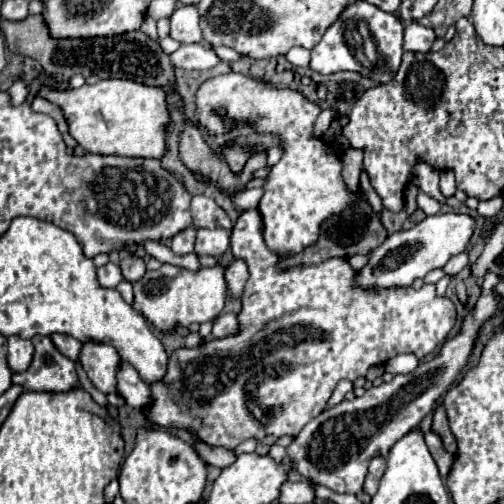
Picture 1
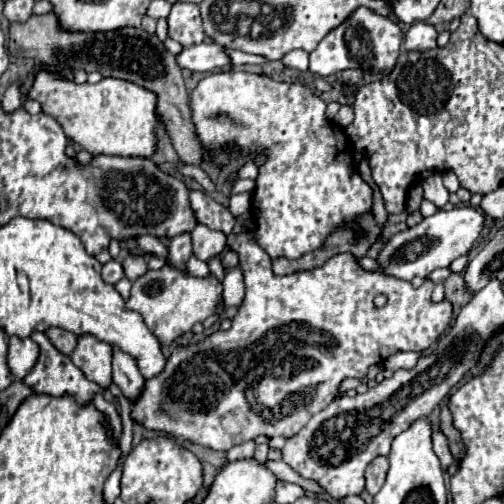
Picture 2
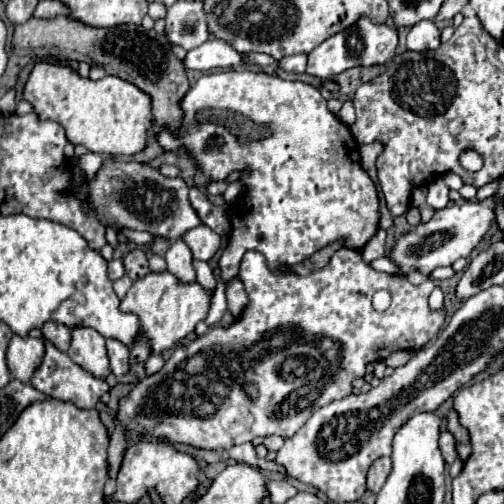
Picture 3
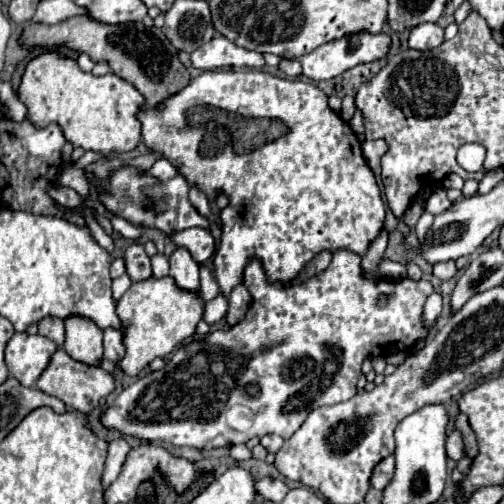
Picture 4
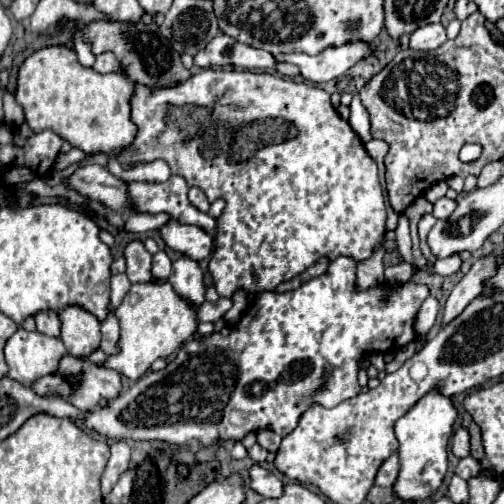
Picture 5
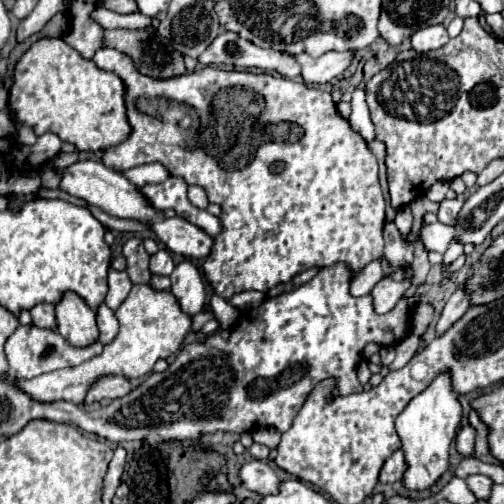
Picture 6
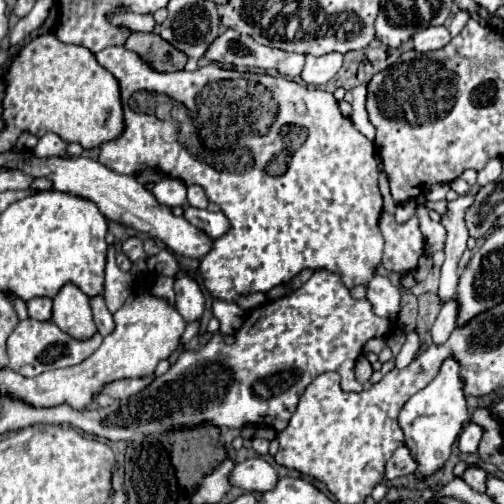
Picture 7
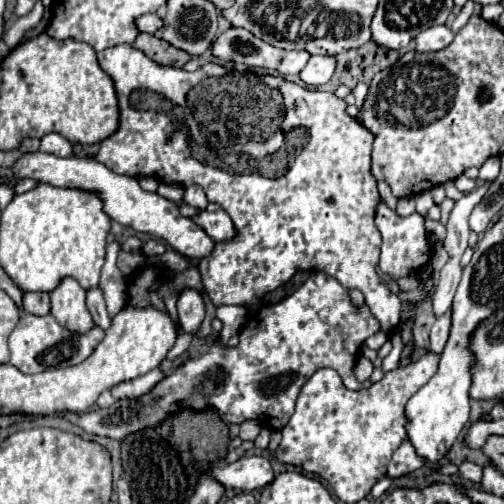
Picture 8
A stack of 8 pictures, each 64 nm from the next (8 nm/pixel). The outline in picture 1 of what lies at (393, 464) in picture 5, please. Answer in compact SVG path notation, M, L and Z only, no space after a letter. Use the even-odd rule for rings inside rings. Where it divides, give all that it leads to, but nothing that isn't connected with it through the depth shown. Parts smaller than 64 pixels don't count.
M374 458L370 462L370 468L368 468L368 474L366 474L366 482L364 482L364 492L368 492L370 496L376 494L378 486L380 486L380 480L386 472L386 458Z

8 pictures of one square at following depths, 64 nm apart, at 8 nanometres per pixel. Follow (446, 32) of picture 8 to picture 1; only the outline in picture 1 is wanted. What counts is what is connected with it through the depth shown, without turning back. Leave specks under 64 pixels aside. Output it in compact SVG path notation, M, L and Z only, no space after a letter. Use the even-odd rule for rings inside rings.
M412 22L404 28L404 50L410 52L428 52L432 48L432 42L436 40L436 34L432 28L426 28L418 22Z

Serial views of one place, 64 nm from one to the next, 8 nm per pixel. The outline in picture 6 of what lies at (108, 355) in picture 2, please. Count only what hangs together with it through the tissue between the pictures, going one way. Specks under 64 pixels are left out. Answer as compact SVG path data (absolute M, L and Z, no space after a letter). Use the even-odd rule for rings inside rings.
M68 290L56 304L56 324L58 332L72 344L72 346L88 346L98 338L96 314L76 292Z

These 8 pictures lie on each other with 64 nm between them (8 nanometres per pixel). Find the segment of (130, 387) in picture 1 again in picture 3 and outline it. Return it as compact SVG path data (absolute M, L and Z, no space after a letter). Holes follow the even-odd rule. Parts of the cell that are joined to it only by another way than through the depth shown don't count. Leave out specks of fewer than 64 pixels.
M106 338L106 350L108 350L108 358L110 358L110 368L116 374L118 382L134 382L134 376L128 374L128 370L130 370L128 346L120 344L120 340Z

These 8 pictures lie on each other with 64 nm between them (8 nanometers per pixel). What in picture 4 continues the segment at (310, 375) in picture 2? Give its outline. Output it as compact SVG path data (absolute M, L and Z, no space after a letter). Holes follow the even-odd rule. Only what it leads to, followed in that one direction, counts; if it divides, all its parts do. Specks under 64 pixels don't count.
M338 250L322 274L290 288L268 284L260 262L252 260L244 270L244 286L252 294L252 304L244 320L234 324L228 332L216 330L204 340L180 346L166 368L148 372L118 394L114 404L102 414L102 424L138 440L166 440L174 446L194 446L200 450L242 444L254 436L272 432L286 440L300 428L310 410L350 400L356 394L356 382L362 374L360 366L366 358L410 350L430 332L422 326L420 316L426 298L434 292L432 284L410 278L398 282L388 282L384 278L368 280L362 276L360 256L348 250ZM380 296L386 296L386 306L378 304ZM236 406L244 418L234 416L232 424L228 414Z

